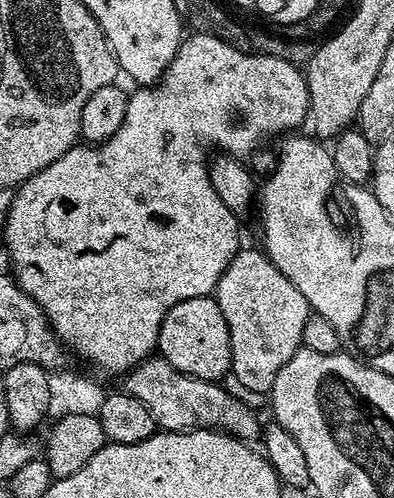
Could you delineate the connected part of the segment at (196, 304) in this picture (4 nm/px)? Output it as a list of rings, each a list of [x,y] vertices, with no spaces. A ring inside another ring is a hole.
[[[215,295],[186,298],[186,302],[170,306],[160,327],[156,346],[159,355],[170,362],[174,370],[199,380],[223,381],[223,376],[229,375],[232,366],[230,330],[226,326],[226,318],[222,318]]]

